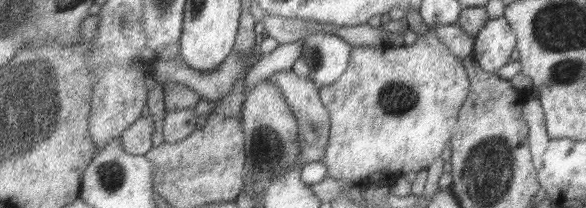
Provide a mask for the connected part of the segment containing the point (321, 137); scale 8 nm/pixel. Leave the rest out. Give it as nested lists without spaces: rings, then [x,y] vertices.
[[[295,70],[277,72],[269,80],[277,83],[283,89],[283,93],[287,95],[287,101],[291,103],[293,111],[298,116],[304,160],[307,162],[323,162],[324,158],[329,154],[331,130],[333,130],[333,121],[331,120],[333,120],[333,117],[331,117],[331,110],[323,101],[323,95],[321,95],[322,86],[315,79],[311,79],[311,77],[301,77]]]

